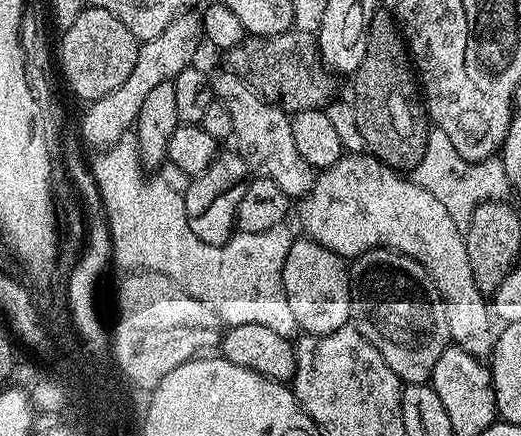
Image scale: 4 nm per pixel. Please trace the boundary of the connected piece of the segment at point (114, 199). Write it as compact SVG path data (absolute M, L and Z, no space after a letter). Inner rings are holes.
M130 132L122 136L114 146L102 149L97 159L91 162L94 179L97 181L98 190L102 196L102 204L105 207L106 220L109 222L110 236L113 241L112 261L122 266L125 272L140 272L150 270L151 272L159 272L163 276L167 276L180 290L187 291L191 297L200 302L207 303L218 318L226 327L238 326L239 324L267 324L267 328L279 332L279 336L292 339L298 333L297 321L295 315L291 313L291 304L287 304L287 292L283 288L283 264L287 260L287 252L291 252L291 244L295 241L295 234L288 230L288 225L282 224L275 228L267 228L267 232L237 232L232 238L225 241L224 246L212 246L211 244L203 244L203 240L199 240L199 236L195 236L195 232L189 230L189 225L184 222L185 216L185 200L180 189L176 190L171 183L165 178L145 178L147 173L146 167L141 161L141 150L137 146L136 133Z

